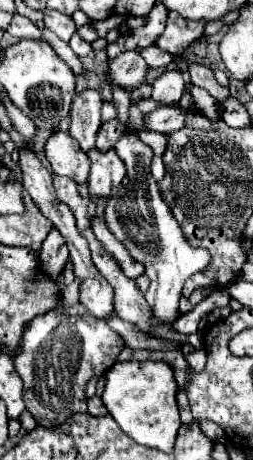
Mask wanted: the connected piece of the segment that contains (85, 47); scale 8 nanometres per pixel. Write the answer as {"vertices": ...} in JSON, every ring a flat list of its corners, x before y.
{"vertices":[[77,33,71,37,69,45,71,45,71,49,73,49,73,51,75,51,79,57,89,55,89,51,91,51,91,43,89,43,89,41,85,41,85,39,81,39]]}

